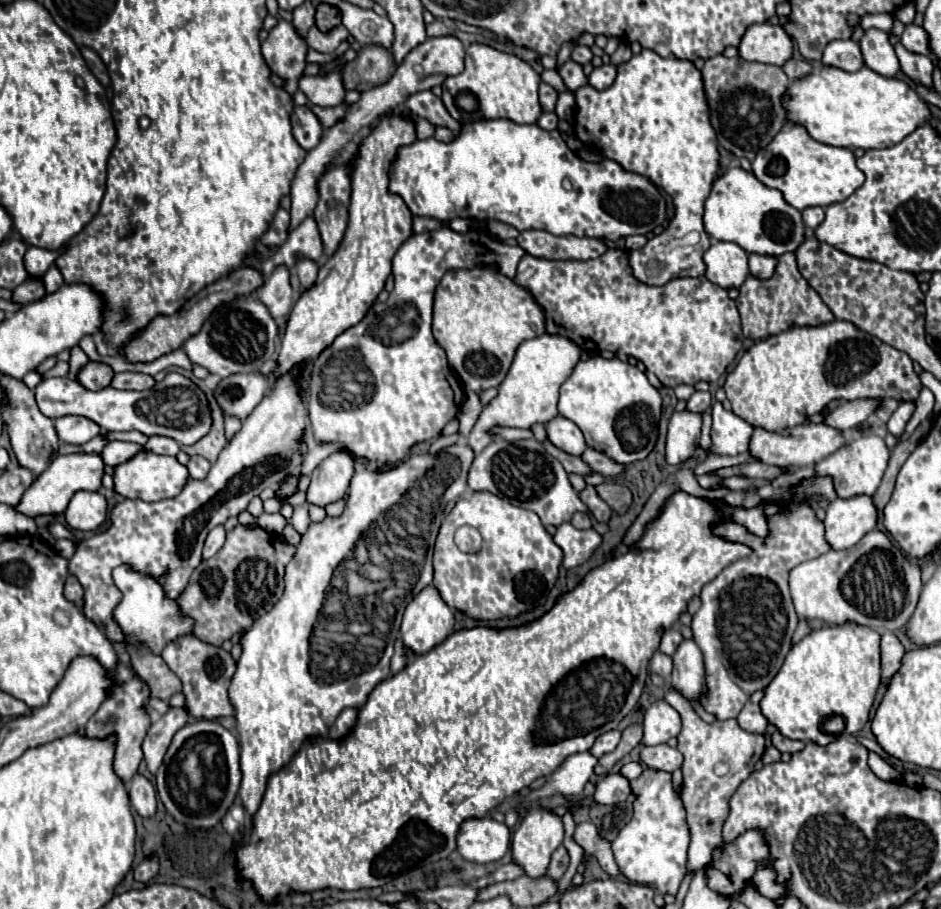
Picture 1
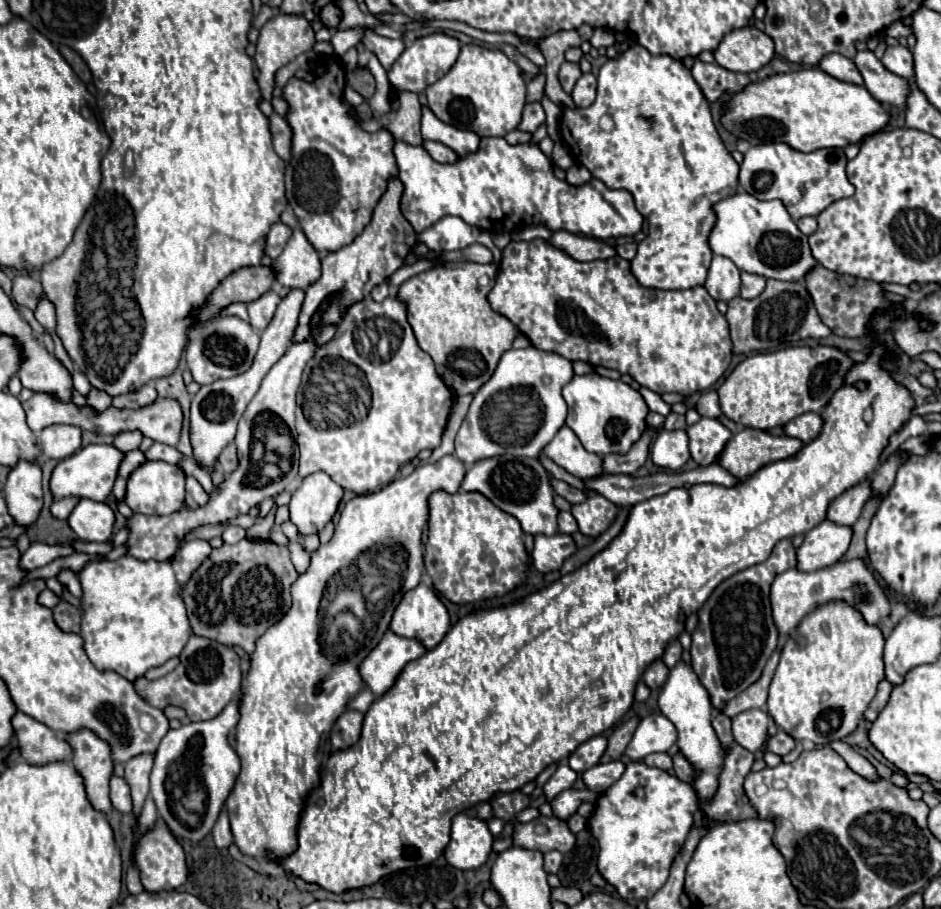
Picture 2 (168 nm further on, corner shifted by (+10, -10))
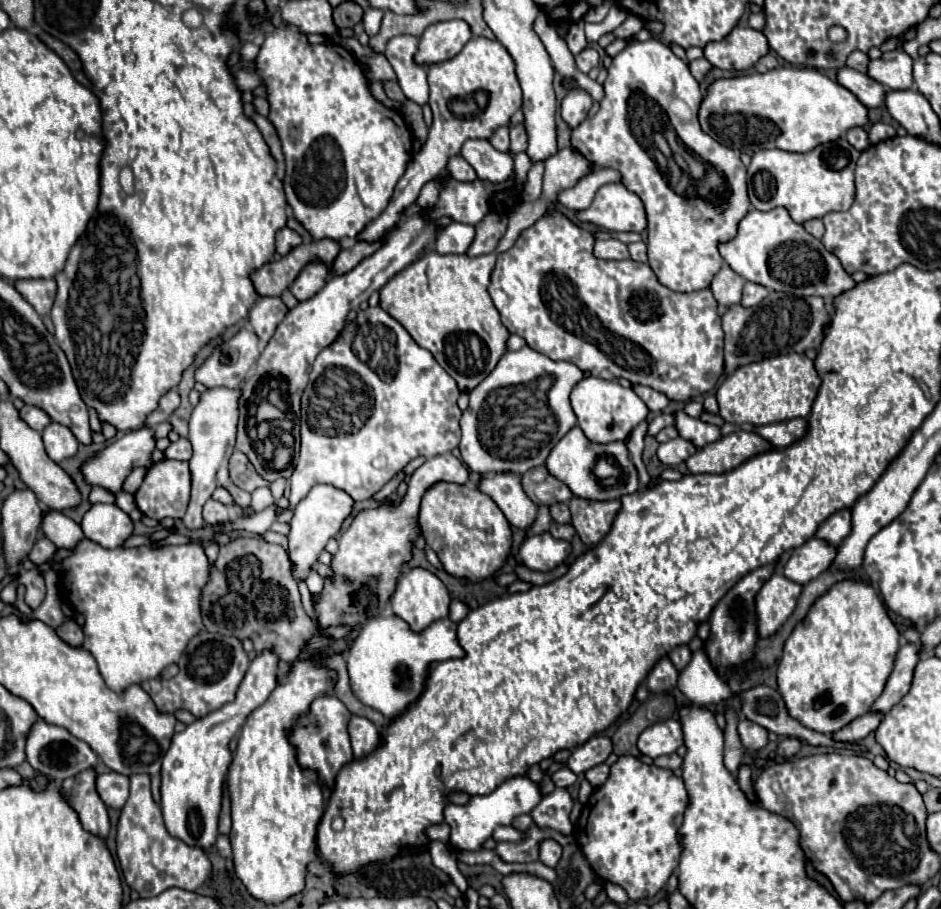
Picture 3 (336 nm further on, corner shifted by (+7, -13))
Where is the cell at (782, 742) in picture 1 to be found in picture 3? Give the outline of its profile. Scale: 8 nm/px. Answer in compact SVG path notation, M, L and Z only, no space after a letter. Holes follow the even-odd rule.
M783 738L777 746L777 754L785 756L785 758L795 756L799 750L801 750L801 742L797 738Z

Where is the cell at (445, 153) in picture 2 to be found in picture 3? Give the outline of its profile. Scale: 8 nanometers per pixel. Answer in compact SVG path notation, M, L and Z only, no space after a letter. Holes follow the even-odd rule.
M455 156L449 160L447 164L447 170L449 174L455 178L455 180L461 180L461 182L473 182L477 178L475 170L471 168L471 164L463 158L463 156Z

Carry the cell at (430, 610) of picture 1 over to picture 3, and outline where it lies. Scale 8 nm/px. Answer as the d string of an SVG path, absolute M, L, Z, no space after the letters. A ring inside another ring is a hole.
M413 568L407 574L403 574L397 582L393 596L391 596L393 612L399 618L403 618L415 632L427 628L431 622L435 622L439 618L447 618L449 616L449 602L451 602L451 596L449 596L445 584L425 568Z

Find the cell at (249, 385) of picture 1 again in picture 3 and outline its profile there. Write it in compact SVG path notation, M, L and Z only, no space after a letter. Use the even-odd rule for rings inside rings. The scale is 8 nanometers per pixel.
M211 388L211 390L201 394L199 404L193 408L191 422L189 422L189 440L193 444L193 458L189 460L189 464L191 464L193 486L191 486L191 502L189 502L187 514L183 516L183 526L187 530L203 528L205 520L201 516L201 508L211 498L211 494L213 494L213 490L217 486L229 488L229 492L235 496L235 502L241 508L251 506L251 494L243 492L235 484L231 484L229 472L227 472L229 458L231 458L231 454L235 450L235 428L237 428L237 418L239 418L237 400L239 400L239 390Z

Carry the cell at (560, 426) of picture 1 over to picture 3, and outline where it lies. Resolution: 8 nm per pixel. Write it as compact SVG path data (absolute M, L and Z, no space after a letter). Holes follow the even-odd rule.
M573 426L551 450L551 456L545 462L547 470L569 486L573 496L585 500L619 500L625 494L633 494L639 488L637 468L633 466L625 442L597 444L591 442L579 426Z

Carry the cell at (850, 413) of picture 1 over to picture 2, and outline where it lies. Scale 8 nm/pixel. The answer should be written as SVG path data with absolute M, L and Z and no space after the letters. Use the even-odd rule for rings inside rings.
M804 413L796 419L792 419L792 423L786 423L784 431L790 437L796 437L804 443L810 443L820 435L822 427L824 427L824 419L820 413Z

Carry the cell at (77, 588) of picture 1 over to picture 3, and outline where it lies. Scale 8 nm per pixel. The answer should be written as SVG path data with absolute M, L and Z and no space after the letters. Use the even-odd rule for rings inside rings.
M69 620L69 622L61 624L61 626L57 628L57 636L59 636L63 642L67 642L69 646L75 646L75 648L79 648L79 646L83 644L83 630L79 628L79 624L77 624L75 620Z

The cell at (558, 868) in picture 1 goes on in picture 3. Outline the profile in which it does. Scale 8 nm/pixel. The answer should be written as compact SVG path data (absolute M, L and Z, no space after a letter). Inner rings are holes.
M545 838L545 840L541 840L539 856L541 856L541 862L543 862L545 866L555 868L557 862L559 862L559 858L561 858L561 852L563 852L561 844L557 844L553 838Z

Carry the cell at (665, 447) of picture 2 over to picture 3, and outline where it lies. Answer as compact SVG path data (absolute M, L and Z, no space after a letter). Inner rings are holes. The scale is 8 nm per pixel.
M675 438L675 440L669 440L669 442L663 442L659 444L659 450L657 450L657 456L663 464L667 466L677 466L681 462L685 462L691 454L695 454L697 448L683 440L683 438Z

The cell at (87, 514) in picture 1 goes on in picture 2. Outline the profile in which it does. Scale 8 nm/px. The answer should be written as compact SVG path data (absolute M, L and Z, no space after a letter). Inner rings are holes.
M82 499L68 517L68 525L82 541L108 541L114 525L114 511L106 503Z

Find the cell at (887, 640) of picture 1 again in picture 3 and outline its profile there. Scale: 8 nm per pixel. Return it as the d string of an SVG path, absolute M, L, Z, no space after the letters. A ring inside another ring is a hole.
M867 712L867 714L859 716L859 718L855 718L853 722L849 722L843 730L837 730L831 736L833 736L835 742L859 742L869 732L877 730L879 722L881 722L881 716L877 712Z

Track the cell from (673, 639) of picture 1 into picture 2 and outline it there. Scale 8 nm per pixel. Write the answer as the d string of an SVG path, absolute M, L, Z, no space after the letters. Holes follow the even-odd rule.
M674 639L674 641L666 647L666 651L664 651L664 655L662 655L662 661L666 663L668 669L672 669L672 667L680 661L680 655L682 655L682 645L678 643L678 639Z

